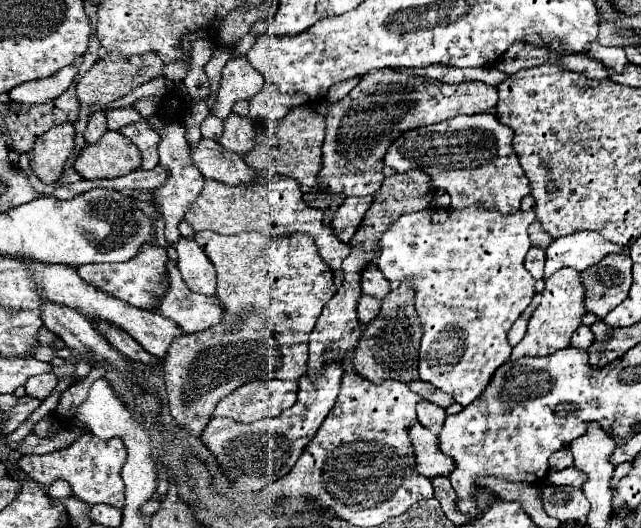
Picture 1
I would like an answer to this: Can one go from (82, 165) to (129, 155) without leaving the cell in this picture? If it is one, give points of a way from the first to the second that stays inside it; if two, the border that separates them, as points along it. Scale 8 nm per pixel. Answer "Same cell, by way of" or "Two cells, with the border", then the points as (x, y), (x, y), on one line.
Same cell, by way of (106, 157)

